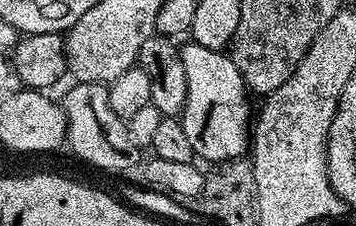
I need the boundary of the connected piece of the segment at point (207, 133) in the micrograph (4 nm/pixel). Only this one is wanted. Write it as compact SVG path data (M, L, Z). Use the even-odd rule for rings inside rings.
M194 42L184 43L179 53L185 66L187 87L181 119L189 146L193 146L200 161L236 160L248 151L249 125L253 120L253 108L251 112L247 105L249 89L243 83L237 66L226 51L209 50Z

